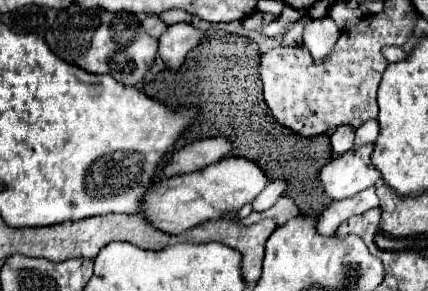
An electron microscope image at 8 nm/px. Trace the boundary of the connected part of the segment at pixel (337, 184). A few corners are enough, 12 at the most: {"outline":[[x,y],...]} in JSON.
{"outline":[[373,145],[331,159],[319,173],[323,191],[347,199],[375,185]]}

